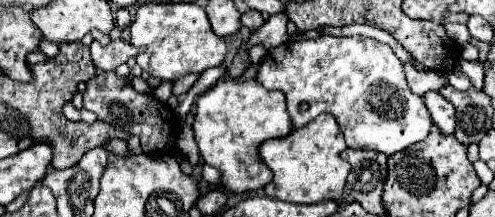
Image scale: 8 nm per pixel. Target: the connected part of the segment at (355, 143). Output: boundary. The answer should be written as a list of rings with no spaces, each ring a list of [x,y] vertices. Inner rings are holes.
[[[323,36],[317,40],[305,40],[305,42],[285,42],[267,52],[267,56],[261,60],[255,80],[265,86],[267,90],[281,90],[287,98],[287,112],[291,118],[293,128],[301,128],[309,124],[313,118],[317,118],[323,112],[329,112],[335,116],[337,124],[341,126],[341,132],[345,134],[347,148],[351,150],[375,150],[383,154],[395,154],[399,150],[405,150],[407,146],[423,140],[429,134],[431,128],[431,116],[427,114],[425,102],[421,96],[411,94],[403,64],[397,60],[393,50],[387,44],[381,44],[373,38],[363,36],[349,36],[349,38],[337,38],[337,36]],[[307,102],[307,112],[299,112],[299,104]]]

